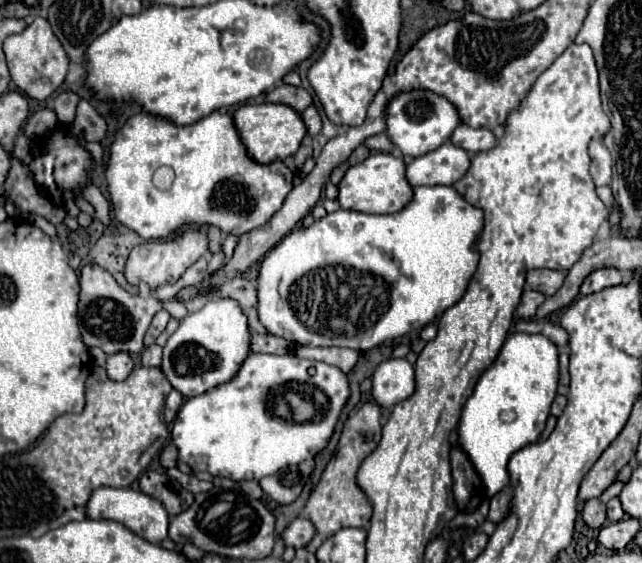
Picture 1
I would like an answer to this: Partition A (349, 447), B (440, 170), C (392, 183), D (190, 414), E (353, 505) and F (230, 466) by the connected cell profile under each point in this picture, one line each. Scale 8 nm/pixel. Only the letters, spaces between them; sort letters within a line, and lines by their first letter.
A E
B
C
D F

